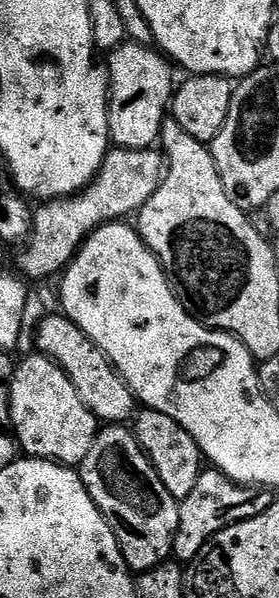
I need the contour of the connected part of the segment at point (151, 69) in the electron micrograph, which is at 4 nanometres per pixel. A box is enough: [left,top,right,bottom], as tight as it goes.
[105,41,173,151]

